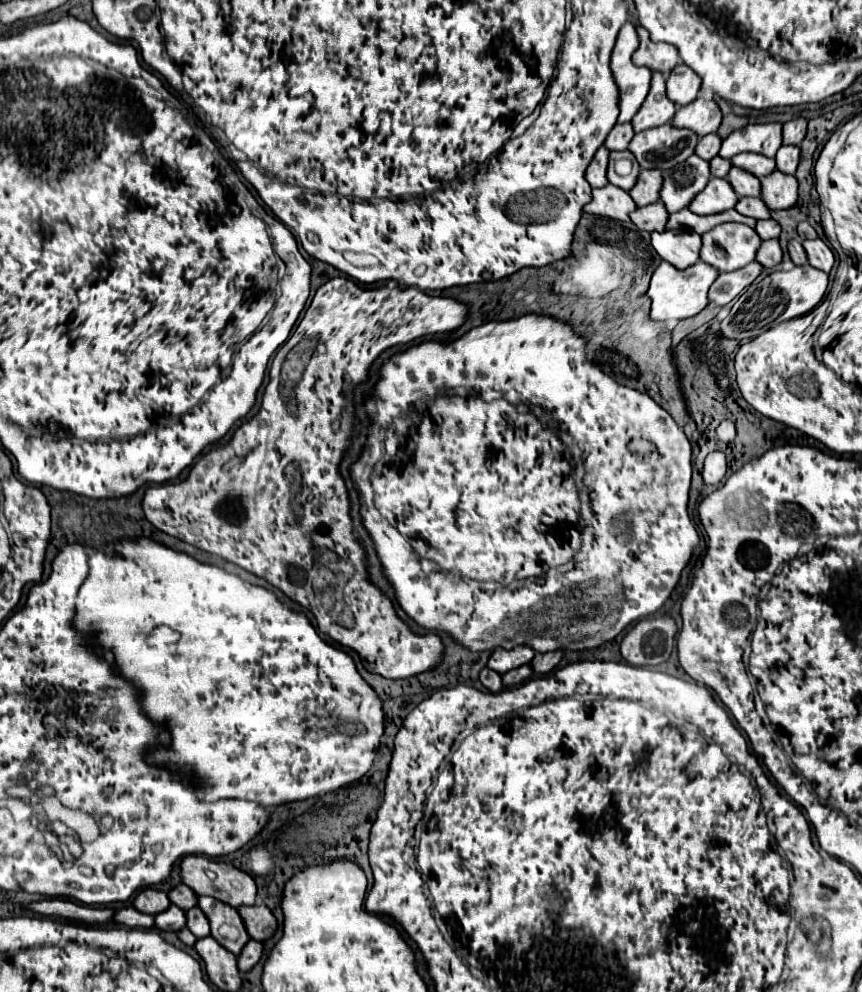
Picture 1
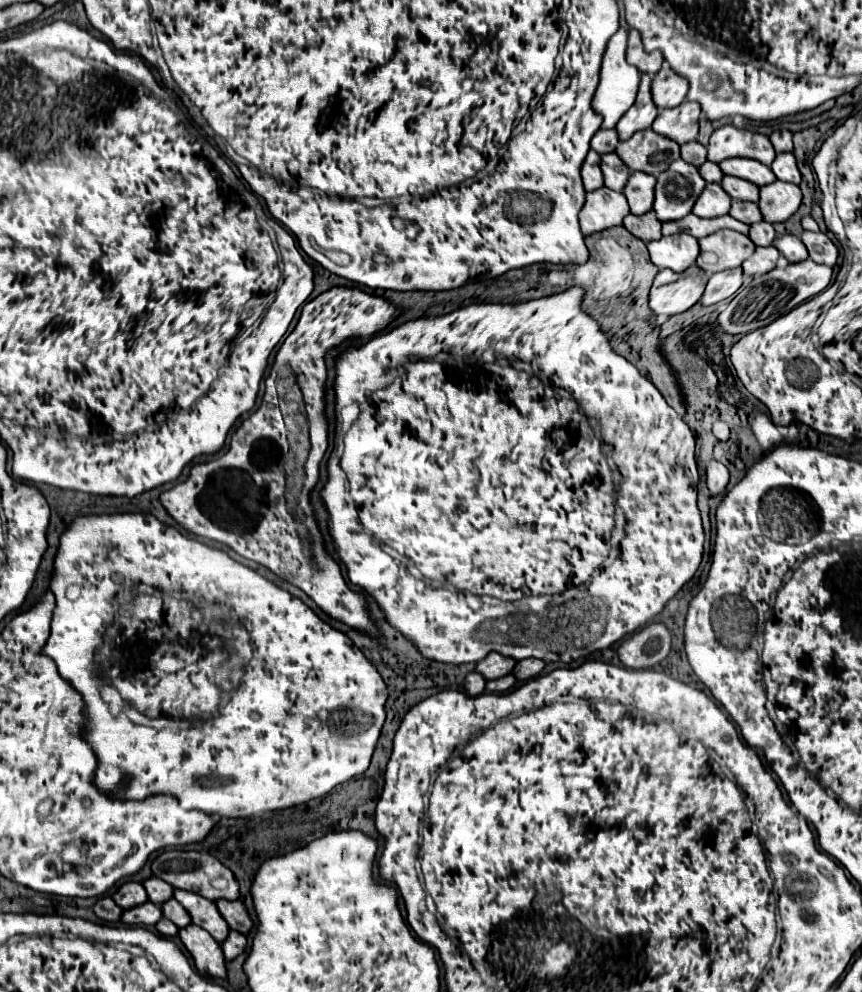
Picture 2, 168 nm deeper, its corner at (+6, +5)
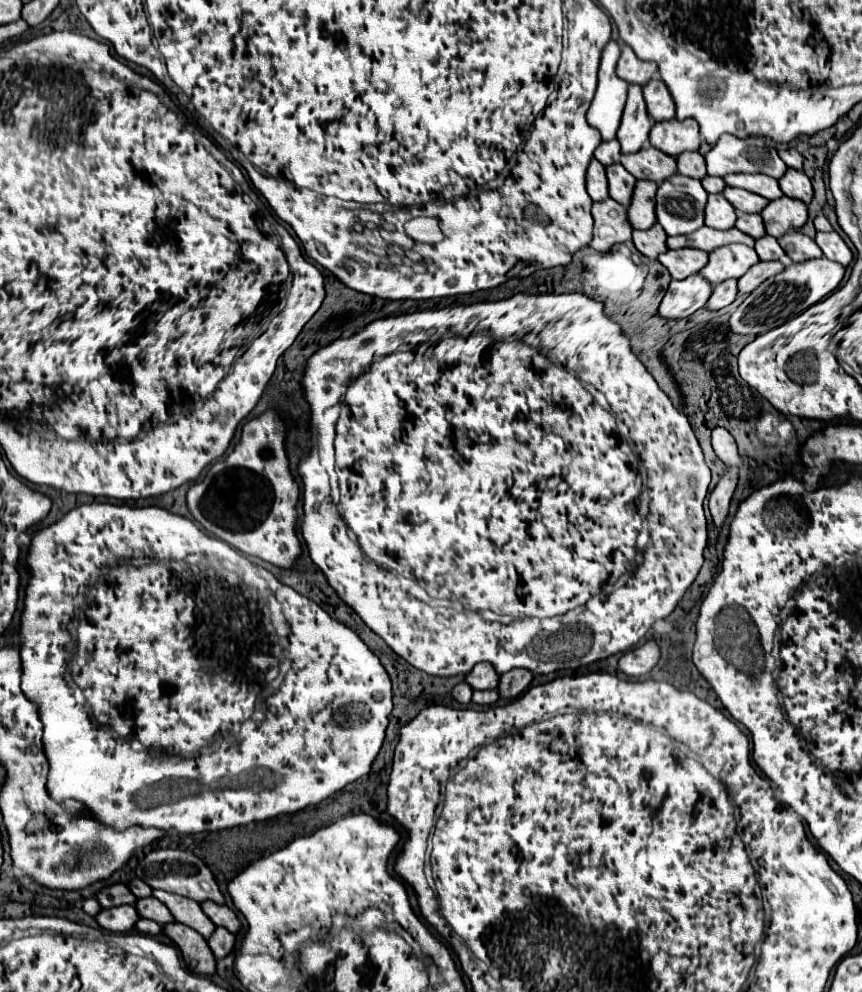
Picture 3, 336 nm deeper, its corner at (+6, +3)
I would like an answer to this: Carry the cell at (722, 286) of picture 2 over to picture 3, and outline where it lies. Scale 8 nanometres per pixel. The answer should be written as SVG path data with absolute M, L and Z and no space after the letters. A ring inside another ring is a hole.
M726 280L722 284L718 284L706 304L708 310L720 310L724 306L730 306L738 296L738 288L736 288L736 280Z

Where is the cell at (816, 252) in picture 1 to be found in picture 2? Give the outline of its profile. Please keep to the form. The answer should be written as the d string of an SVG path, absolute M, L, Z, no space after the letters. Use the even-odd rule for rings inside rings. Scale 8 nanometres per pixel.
M804 232L800 240L804 242L810 260L814 260L816 264L824 264L824 266L836 264L838 248L830 242L830 238L824 232Z

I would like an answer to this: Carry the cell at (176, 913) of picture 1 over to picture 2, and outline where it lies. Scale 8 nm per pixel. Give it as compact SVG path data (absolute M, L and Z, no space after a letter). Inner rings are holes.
M144 902L122 914L122 922L130 924L130 926L154 926L160 920L162 920L160 906L154 902Z

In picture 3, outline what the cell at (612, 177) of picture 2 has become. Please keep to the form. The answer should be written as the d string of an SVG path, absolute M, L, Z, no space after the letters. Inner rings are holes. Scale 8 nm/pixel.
M622 164L608 166L606 176L608 176L608 184L610 184L610 198L628 208L636 180L632 180L632 176L628 176L628 172L624 172Z

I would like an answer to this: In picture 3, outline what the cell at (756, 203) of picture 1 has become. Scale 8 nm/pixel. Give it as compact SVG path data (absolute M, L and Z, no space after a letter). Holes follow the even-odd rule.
M738 214L738 222L736 228L748 236L752 236L754 240L758 240L760 236L766 236L764 230L764 220L760 214Z

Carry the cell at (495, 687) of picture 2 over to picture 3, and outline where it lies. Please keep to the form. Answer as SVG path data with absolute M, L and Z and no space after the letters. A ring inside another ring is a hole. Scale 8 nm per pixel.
M482 690L482 692L474 692L472 694L472 702L478 706L490 706L494 702L498 702L498 692L496 690Z

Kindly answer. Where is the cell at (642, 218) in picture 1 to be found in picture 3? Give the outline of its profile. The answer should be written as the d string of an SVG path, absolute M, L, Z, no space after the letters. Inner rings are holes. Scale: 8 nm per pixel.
M654 224L650 230L634 230L632 232L632 242L642 252L646 258L656 260L660 254L668 250L666 246L666 232L660 228L660 224Z

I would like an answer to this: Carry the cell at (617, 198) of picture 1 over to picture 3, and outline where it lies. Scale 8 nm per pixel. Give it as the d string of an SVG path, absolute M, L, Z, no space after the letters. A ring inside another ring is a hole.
M606 198L602 202L594 202L592 216L594 216L594 238L590 242L590 248L598 252L608 252L614 244L630 240L632 228L626 218L626 208L616 200Z

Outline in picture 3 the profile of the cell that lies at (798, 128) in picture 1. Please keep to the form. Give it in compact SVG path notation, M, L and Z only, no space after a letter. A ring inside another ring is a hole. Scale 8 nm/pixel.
M788 148L788 150L780 150L780 158L794 170L802 170L802 156L798 150Z

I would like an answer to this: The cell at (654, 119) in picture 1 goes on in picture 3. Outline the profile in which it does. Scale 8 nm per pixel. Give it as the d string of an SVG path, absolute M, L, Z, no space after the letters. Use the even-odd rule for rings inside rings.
M632 84L628 88L628 102L624 108L622 124L618 128L618 142L624 154L634 154L648 144L652 118L646 112L642 86Z

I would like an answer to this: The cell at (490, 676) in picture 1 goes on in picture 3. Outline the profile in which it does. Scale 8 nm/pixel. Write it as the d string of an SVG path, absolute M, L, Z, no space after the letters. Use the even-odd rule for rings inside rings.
M462 682L462 684L456 684L454 688L452 688L452 698L458 702L458 704L470 704L470 696L472 696L472 688L466 684L466 682Z

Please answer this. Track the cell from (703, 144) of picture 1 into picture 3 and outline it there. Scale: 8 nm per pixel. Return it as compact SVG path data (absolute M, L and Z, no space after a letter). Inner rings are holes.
M684 152L676 158L678 164L678 174L702 180L706 176L706 162L700 152Z

